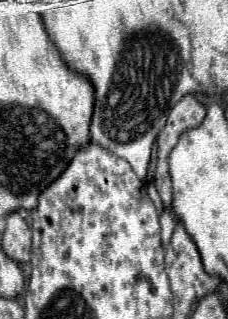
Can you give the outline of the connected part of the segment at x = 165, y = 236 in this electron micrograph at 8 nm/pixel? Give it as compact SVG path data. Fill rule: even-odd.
M165 210L161 214L161 240L163 244L167 244L171 238L171 210Z

